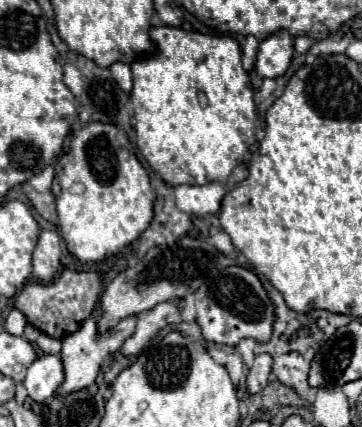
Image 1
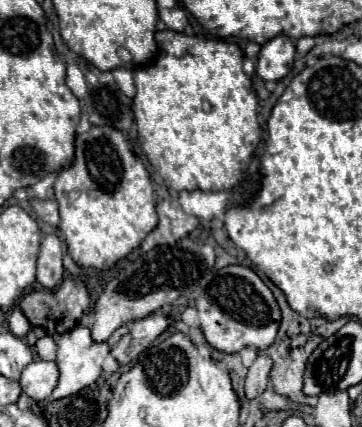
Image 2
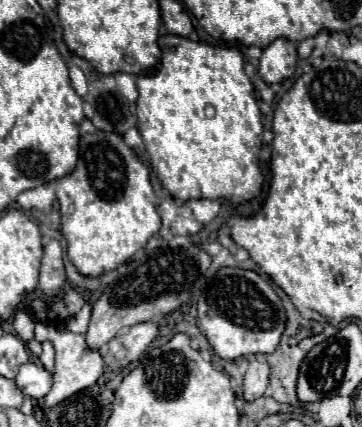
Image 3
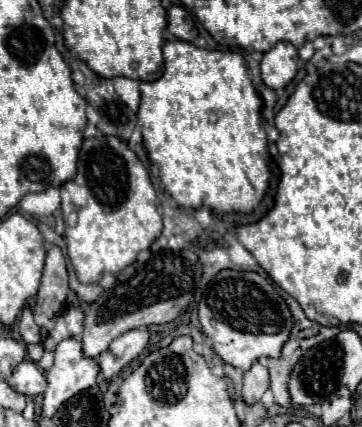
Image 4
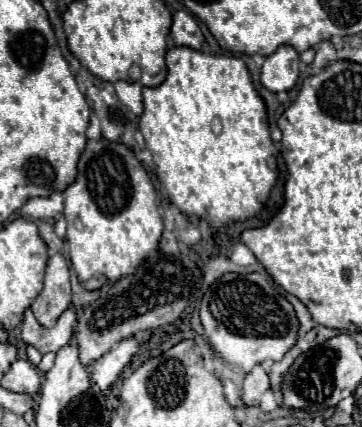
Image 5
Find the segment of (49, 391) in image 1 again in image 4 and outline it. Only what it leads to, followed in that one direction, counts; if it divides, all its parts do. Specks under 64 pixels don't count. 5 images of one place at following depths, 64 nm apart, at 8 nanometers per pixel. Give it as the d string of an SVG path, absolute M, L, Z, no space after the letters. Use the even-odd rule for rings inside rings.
M22 360L16 366L16 372L12 372L8 378L8 384L12 384L12 388L24 396L38 396L46 390L46 376L38 364L32 360Z

